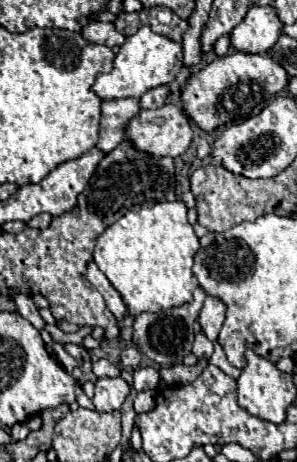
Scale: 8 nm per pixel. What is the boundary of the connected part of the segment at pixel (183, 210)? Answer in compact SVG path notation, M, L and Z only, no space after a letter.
M175 200L127 212L97 238L93 260L123 296L129 314L137 316L139 312L163 312L193 300L193 290L199 286L191 270L197 250L199 238L187 222L187 206Z

